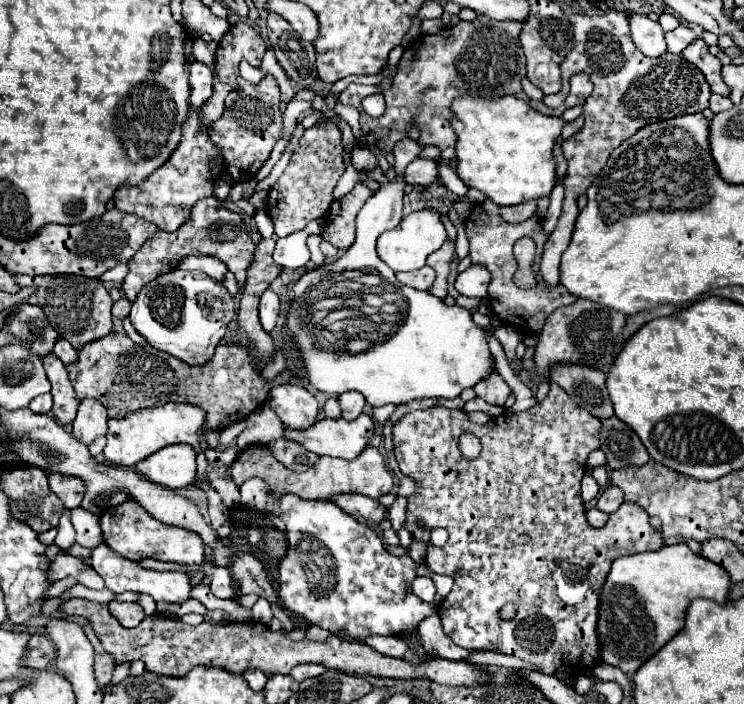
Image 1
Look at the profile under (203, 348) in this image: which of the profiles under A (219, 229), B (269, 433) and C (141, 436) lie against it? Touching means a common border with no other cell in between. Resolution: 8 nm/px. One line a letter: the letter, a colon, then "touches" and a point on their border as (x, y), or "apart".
A: touches (150, 280)
B: apart
C: apart

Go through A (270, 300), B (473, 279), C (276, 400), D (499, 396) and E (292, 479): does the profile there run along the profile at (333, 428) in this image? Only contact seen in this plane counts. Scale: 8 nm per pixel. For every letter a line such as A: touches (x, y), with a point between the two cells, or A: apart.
A: apart
B: apart
C: touches (301, 429)
D: apart
E: touches (343, 457)

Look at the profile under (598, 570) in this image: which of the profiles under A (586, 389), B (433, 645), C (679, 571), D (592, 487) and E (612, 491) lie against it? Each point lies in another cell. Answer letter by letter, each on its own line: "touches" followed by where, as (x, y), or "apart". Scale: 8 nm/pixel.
A: touches (574, 402)
B: touches (450, 637)
C: touches (602, 586)
D: touches (581, 486)
E: touches (616, 509)

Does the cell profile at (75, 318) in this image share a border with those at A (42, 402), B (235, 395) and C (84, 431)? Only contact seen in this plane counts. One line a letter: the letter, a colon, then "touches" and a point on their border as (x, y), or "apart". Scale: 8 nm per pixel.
A: apart
B: touches (107, 333)
C: apart

